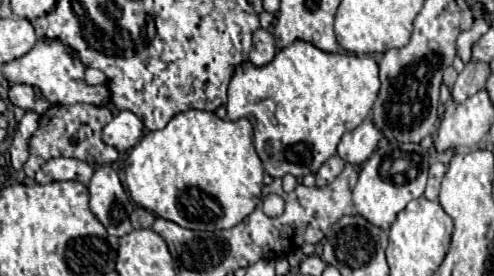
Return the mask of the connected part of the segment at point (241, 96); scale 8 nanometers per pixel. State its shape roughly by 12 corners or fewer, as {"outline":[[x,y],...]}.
{"outline":[[296,40],[244,62],[227,118],[272,178],[304,178],[364,122],[372,56]]}

